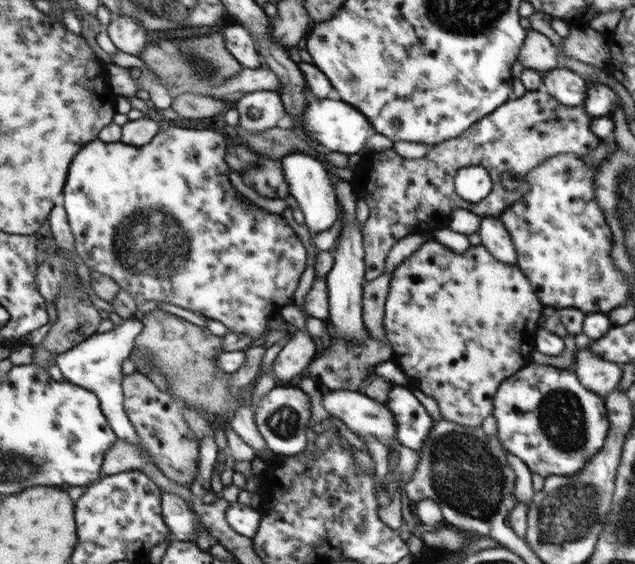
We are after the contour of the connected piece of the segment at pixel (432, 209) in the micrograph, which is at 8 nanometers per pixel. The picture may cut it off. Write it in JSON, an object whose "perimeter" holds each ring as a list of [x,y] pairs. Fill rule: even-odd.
{"perimeter":[[[526,91],[526,92],[525,92],[525,94],[523,94],[523,96],[521,96],[521,97],[520,97],[520,98],[516,98],[516,99],[513,99],[513,100],[511,100],[511,102],[507,102],[507,106],[499,106],[499,107],[498,107],[498,108],[499,108],[499,110],[495,110],[495,114],[487,114],[487,115],[486,115],[486,116],[487,116],[487,118],[483,118],[483,122],[479,122],[479,126],[473,126],[473,125],[471,125],[471,126],[470,126],[470,128],[469,128],[469,129],[467,129],[467,134],[461,134],[461,135],[460,135],[460,136],[459,136],[459,137],[457,137],[457,138],[451,138],[451,140],[450,140],[450,141],[445,141],[445,142],[441,142],[441,143],[439,143],[439,144],[438,144],[438,145],[433,145],[433,146],[432,146],[432,147],[431,147],[431,148],[428,148],[428,150],[426,150],[426,152],[425,152],[425,156],[423,156],[423,157],[421,157],[421,158],[417,158],[417,159],[407,159],[407,158],[401,158],[401,156],[399,156],[399,155],[397,155],[397,154],[395,154],[395,152],[394,152],[394,151],[393,151],[393,150],[392,150],[392,149],[387,149],[387,150],[383,150],[383,151],[381,151],[381,152],[376,152],[376,153],[372,153],[372,152],[370,152],[370,153],[367,153],[367,154],[364,154],[364,155],[363,155],[363,156],[361,156],[361,158],[360,158],[360,161],[359,161],[359,162],[358,162],[358,163],[357,163],[357,164],[356,164],[356,166],[355,166],[355,169],[354,169],[354,170],[353,170],[353,175],[352,175],[352,179],[351,179],[351,181],[347,181],[347,182],[349,182],[349,184],[350,184],[350,185],[351,185],[351,186],[352,186],[352,187],[353,187],[353,189],[354,189],[354,194],[355,194],[355,195],[356,195],[356,196],[357,196],[357,198],[359,198],[359,199],[361,199],[361,200],[363,200],[363,202],[365,202],[365,204],[367,204],[367,207],[369,207],[369,217],[368,217],[368,218],[367,218],[367,220],[365,220],[365,222],[363,222],[363,225],[362,225],[362,226],[361,226],[361,232],[362,232],[362,241],[363,241],[363,246],[364,246],[364,260],[365,260],[365,265],[366,265],[366,268],[365,268],[365,269],[366,269],[366,274],[365,274],[365,281],[368,281],[368,280],[373,280],[373,279],[376,279],[376,278],[377,278],[377,277],[379,277],[379,276],[381,276],[381,274],[382,274],[382,270],[383,270],[383,266],[384,266],[384,260],[385,260],[385,257],[386,257],[386,254],[387,254],[387,251],[388,251],[388,250],[389,250],[389,249],[390,249],[390,248],[391,248],[391,246],[393,246],[393,244],[395,244],[395,242],[397,242],[397,240],[399,240],[399,239],[400,239],[400,238],[403,238],[403,237],[404,237],[404,236],[407,236],[407,235],[413,235],[413,232],[415,232],[415,228],[417,228],[417,226],[427,226],[427,228],[440,228],[440,229],[441,229],[441,228],[447,228],[447,226],[448,226],[448,222],[449,222],[449,220],[450,220],[450,214],[451,214],[451,213],[452,213],[452,211],[453,211],[453,210],[454,210],[454,209],[458,209],[458,208],[460,208],[460,209],[463,209],[463,210],[467,210],[467,211],[469,211],[469,212],[471,212],[471,213],[473,213],[473,214],[475,214],[475,215],[479,215],[479,216],[485,216],[485,217],[495,217],[495,218],[497,218],[497,217],[498,217],[498,215],[499,215],[499,214],[500,214],[500,213],[502,213],[502,211],[503,211],[503,210],[504,210],[504,209],[507,209],[507,208],[508,208],[508,207],[509,207],[509,206],[510,206],[510,205],[511,205],[511,204],[513,204],[513,203],[514,203],[514,202],[515,202],[515,201],[517,201],[517,200],[519,200],[519,199],[520,199],[520,198],[521,198],[521,197],[522,197],[522,196],[523,196],[523,195],[524,195],[524,194],[525,194],[525,193],[526,193],[526,192],[527,192],[527,191],[528,191],[528,190],[529,190],[529,189],[530,189],[530,186],[529,186],[529,184],[527,184],[527,181],[526,181],[526,180],[525,180],[525,179],[524,179],[524,180],[523,180],[523,181],[520,181],[520,178],[519,178],[519,176],[525,176],[525,174],[526,174],[526,173],[529,173],[529,172],[530,172],[530,170],[531,170],[531,169],[535,169],[535,168],[537,168],[537,166],[539,166],[539,164],[542,164],[542,162],[543,162],[543,161],[545,161],[545,160],[546,160],[546,159],[547,159],[547,158],[553,158],[553,157],[558,157],[558,156],[559,156],[559,154],[575,154],[575,156],[580,156],[580,157],[583,157],[583,156],[585,156],[585,155],[588,155],[588,154],[589,154],[589,153],[591,153],[591,152],[592,152],[592,151],[593,151],[593,150],[594,150],[594,149],[595,149],[595,148],[596,148],[596,147],[597,147],[597,146],[598,146],[598,144],[599,144],[599,142],[601,142],[601,140],[600,140],[600,139],[599,139],[599,138],[597,138],[597,136],[595,136],[595,134],[592,134],[592,132],[591,132],[591,130],[590,130],[590,129],[589,129],[589,125],[590,125],[590,121],[591,121],[591,118],[589,118],[589,116],[587,116],[587,114],[586,114],[586,111],[585,111],[585,110],[584,110],[584,108],[583,108],[583,105],[580,105],[580,106],[575,106],[575,107],[569,107],[569,106],[564,106],[564,105],[563,105],[563,104],[562,104],[562,103],[559,103],[559,102],[557,102],[557,101],[555,101],[555,99],[553,99],[553,98],[552,98],[552,97],[549,97],[549,95],[547,95],[547,94],[546,94],[546,92],[545,92],[545,91]],[[466,166],[482,166],[482,167],[483,167],[483,168],[485,168],[485,170],[487,170],[487,172],[488,172],[488,175],[489,175],[489,178],[490,178],[490,183],[491,183],[491,184],[492,184],[492,185],[491,185],[491,188],[490,188],[490,191],[489,191],[489,194],[488,194],[488,195],[487,195],[487,196],[486,196],[486,197],[485,197],[485,198],[482,198],[482,199],[481,199],[481,200],[478,200],[478,201],[477,201],[477,202],[476,202],[476,203],[470,203],[470,202],[469,202],[469,201],[467,201],[467,200],[463,200],[463,199],[462,199],[462,198],[461,198],[461,197],[460,197],[460,196],[459,196],[459,195],[458,195],[458,194],[457,194],[457,193],[456,193],[456,192],[455,192],[455,191],[454,191],[454,176],[455,176],[455,175],[456,175],[456,170],[457,170],[457,169],[458,169],[458,168],[463,168],[463,167],[466,167]],[[503,172],[512,172],[512,174],[516,174],[516,177],[517,177],[517,179],[519,179],[519,182],[518,182],[518,183],[519,183],[519,185],[518,185],[518,186],[517,186],[517,187],[516,187],[516,188],[514,188],[514,189],[513,189],[513,190],[506,190],[506,189],[505,189],[505,188],[503,188],[503,187],[501,187],[501,184],[500,184],[500,183],[499,183],[499,180],[501,180],[501,174],[503,174]]]}

